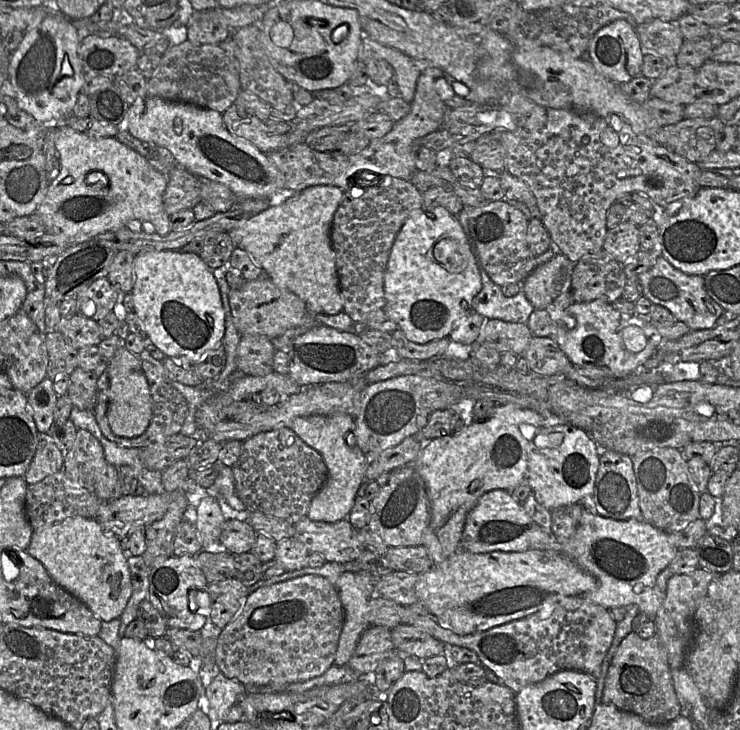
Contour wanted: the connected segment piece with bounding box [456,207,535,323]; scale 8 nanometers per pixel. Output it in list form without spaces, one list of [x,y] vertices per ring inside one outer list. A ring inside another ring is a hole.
[[[465,207],[463,210],[461,210],[457,215],[457,219],[460,223],[460,225],[462,226],[465,234],[467,235],[468,239],[469,239],[469,245],[470,245],[470,250],[475,258],[476,264],[478,266],[480,275],[481,275],[481,281],[482,281],[482,289],[481,291],[474,297],[473,302],[472,302],[472,309],[473,311],[477,312],[478,314],[480,314],[481,316],[483,316],[486,320],[488,319],[499,319],[502,321],[506,321],[506,322],[511,322],[511,323],[527,323],[528,318],[530,316],[530,314],[535,310],[533,305],[529,302],[529,300],[526,298],[524,292],[522,290],[520,290],[518,292],[517,295],[513,296],[513,297],[506,297],[503,295],[501,287],[496,285],[487,275],[484,267],[482,266],[478,251],[476,249],[475,244],[472,242],[472,240],[469,237],[469,209],[468,207]]]

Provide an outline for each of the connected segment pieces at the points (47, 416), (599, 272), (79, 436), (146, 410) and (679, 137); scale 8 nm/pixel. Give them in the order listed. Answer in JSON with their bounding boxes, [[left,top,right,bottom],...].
[[27,377,58,433],[571,250,626,303],[63,430,122,501],[108,346,152,438],[656,117,724,164]]

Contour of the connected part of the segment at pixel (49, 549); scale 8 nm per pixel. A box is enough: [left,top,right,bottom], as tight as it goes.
[26,516,132,621]

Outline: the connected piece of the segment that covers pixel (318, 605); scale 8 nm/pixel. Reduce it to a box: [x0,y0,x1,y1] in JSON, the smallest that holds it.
[216,574,344,685]

